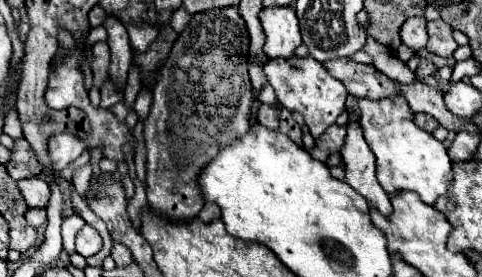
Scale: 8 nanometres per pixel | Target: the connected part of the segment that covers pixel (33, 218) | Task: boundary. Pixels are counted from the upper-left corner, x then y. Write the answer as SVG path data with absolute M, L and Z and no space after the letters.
M30 208L30 210L26 212L26 220L28 220L30 226L38 228L40 224L46 222L46 208Z

